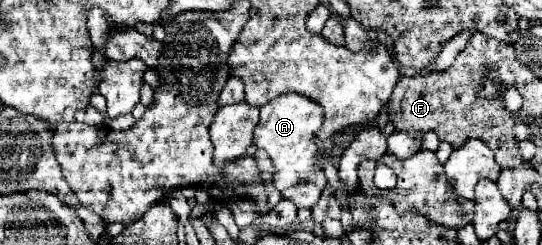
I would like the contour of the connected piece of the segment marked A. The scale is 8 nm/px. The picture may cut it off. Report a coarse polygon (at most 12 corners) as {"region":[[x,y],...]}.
{"region":[[282,94],[260,108],[254,142],[274,186],[327,184],[318,168],[318,102]]}

